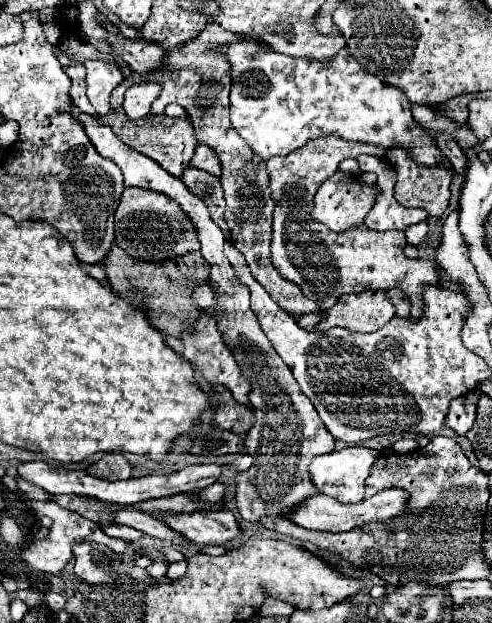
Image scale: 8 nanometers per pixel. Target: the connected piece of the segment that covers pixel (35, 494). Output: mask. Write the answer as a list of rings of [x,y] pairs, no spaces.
[[[17,474],[17,486],[21,488],[21,492],[25,492],[30,500],[39,500],[49,498],[50,494],[39,486],[33,486],[31,482],[23,482],[23,478]]]

